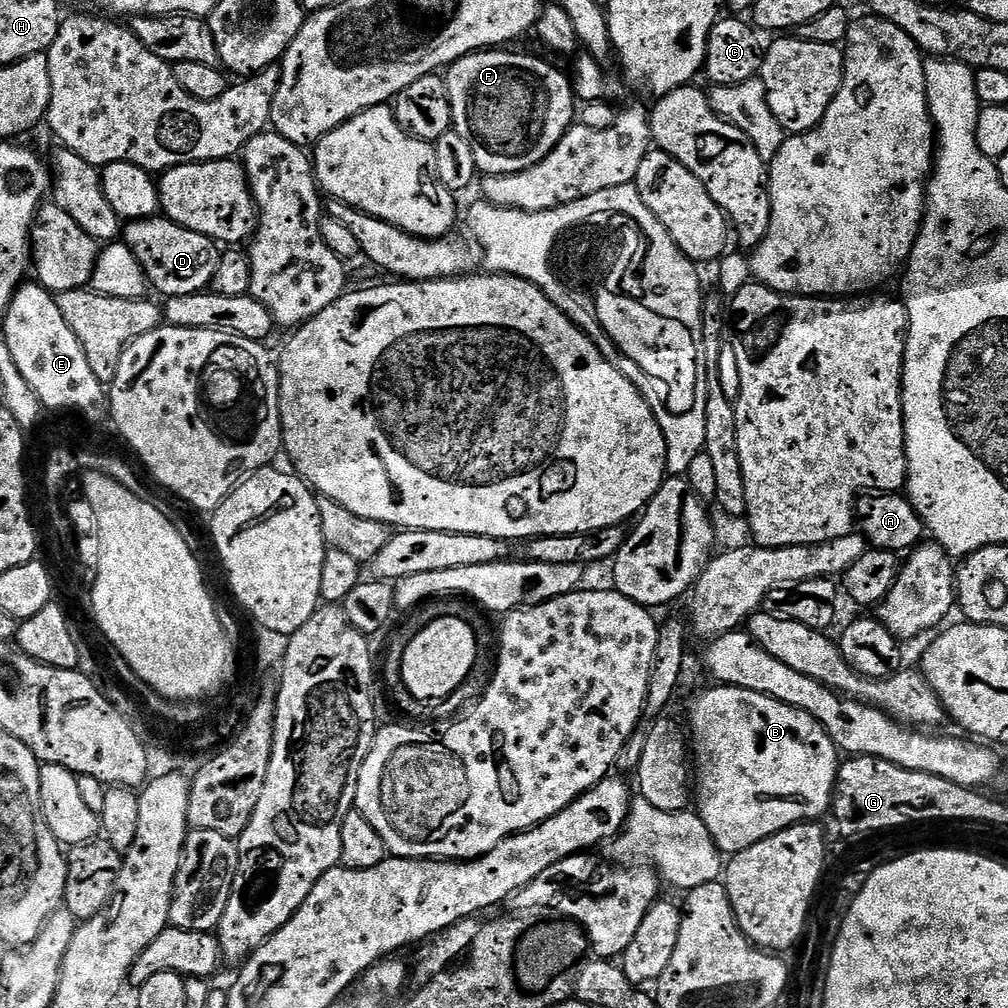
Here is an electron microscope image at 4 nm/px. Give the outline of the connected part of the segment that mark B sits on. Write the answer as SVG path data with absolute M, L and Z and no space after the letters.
M712 686L716 688L712 688L709 692L704 692L700 697L697 698L696 701L692 704L692 734L690 730L690 744L694 749L694 804L698 809L698 815L702 818L702 822L706 826L706 830L710 830L710 834L714 838L714 842L716 843L717 848L720 849L721 853L724 854L735 854L741 852L742 850L746 850L750 846L754 846L758 842L762 842L768 836L773 836L774 834L778 834L782 830L786 830L790 826L794 826L795 824L802 824L805 822L816 822L821 818L819 816L827 817L829 815L830 809L832 807L832 793L836 790L836 773L840 771L841 761L839 759L836 760L836 756L838 757L838 749L836 743L834 743L830 737L828 737L828 732L825 728L820 725L820 723L814 719L810 714L806 714L802 710L798 710L797 708L791 708L789 704L783 704L782 702L778 702L774 697L767 696L766 694L758 694L754 690L750 690L749 688L734 688L731 686Z

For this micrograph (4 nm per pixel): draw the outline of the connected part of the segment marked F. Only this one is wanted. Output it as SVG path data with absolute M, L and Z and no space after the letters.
M481 50L458 58L446 69L452 126L454 131L474 150L476 167L481 173L514 174L542 162L574 123L578 104L574 99L574 84L552 64L536 56L523 56L512 50Z

